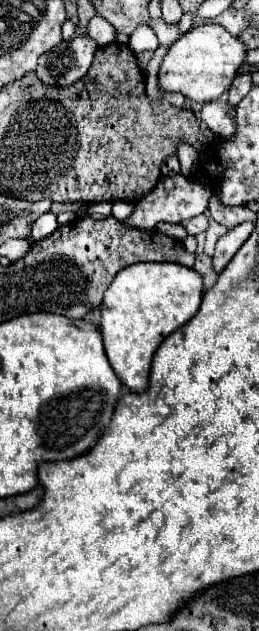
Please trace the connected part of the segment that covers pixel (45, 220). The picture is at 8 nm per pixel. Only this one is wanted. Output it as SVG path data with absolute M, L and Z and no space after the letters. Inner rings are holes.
M46 213L46 215L40 215L36 219L36 223L32 225L32 235L30 239L32 241L40 241L44 237L48 237L50 233L54 233L58 227L58 221L56 221L56 215L54 213Z

